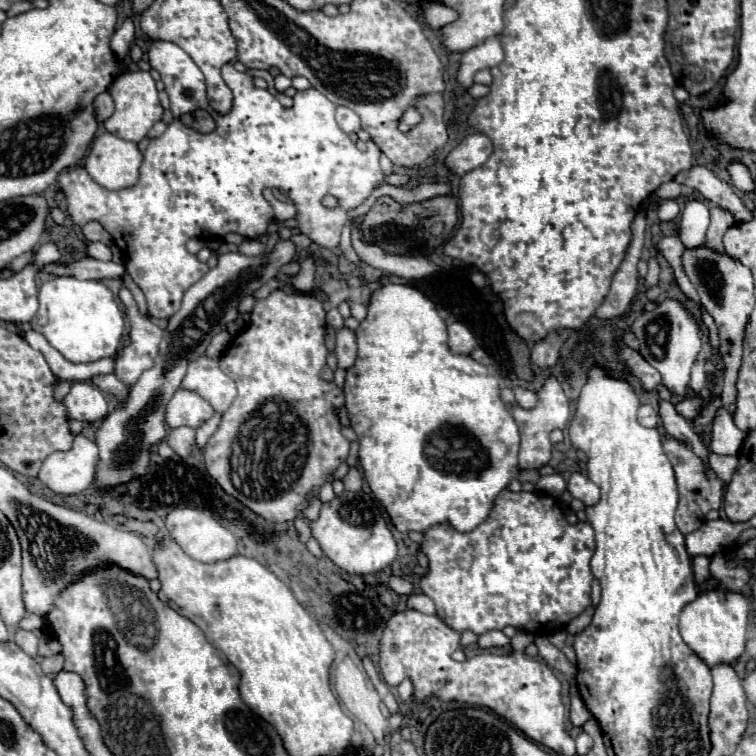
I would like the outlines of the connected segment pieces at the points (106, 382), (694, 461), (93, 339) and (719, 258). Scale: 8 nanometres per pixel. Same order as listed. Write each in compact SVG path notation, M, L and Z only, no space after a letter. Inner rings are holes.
M100 374L92 378L92 384L96 384L100 390L114 394L118 400L122 400L128 394L128 388L114 376L114 374Z
M666 438L664 440L664 454L672 462L674 474L676 474L676 484L678 484L678 508L676 508L676 526L682 534L690 534L696 528L700 528L706 520L706 514L710 510L718 510L722 506L722 496L726 484L716 476L716 472L700 458L696 456L684 442L676 438Z
M56 276L40 286L40 310L30 326L70 362L96 362L116 356L126 330L122 306L116 302L110 288L100 280L78 280Z
M696 248L696 252L684 252L684 270L694 284L694 288L700 294L700 300L704 308L712 314L718 330L720 330L720 354L726 364L724 372L724 390L722 390L722 404L728 408L728 412L734 412L734 400L736 400L736 372L740 368L742 360L742 336L744 336L744 326L748 322L748 316L754 308L754 284L752 284L752 274L746 266L740 262L732 260L726 254L714 254L712 250Z

